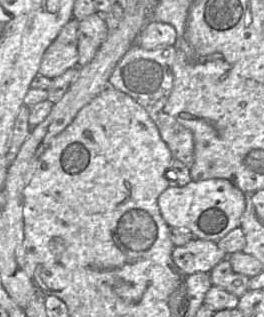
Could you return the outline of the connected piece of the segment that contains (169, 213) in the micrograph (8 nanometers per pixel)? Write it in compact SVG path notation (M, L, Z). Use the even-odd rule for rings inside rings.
M223 178L191 180L184 186L169 186L159 195L157 203L168 226L187 230L193 238L211 241L218 241L232 229L240 227L245 211L244 194Z

